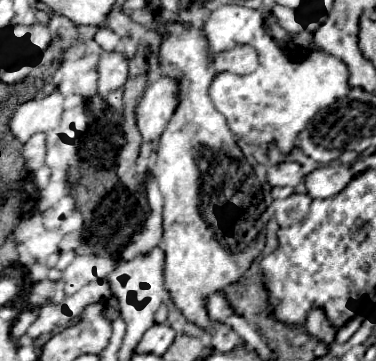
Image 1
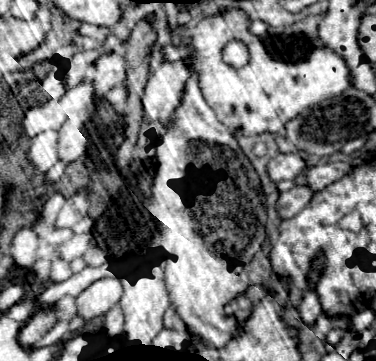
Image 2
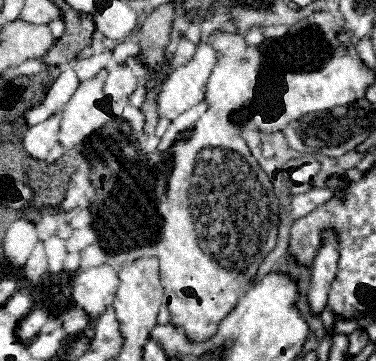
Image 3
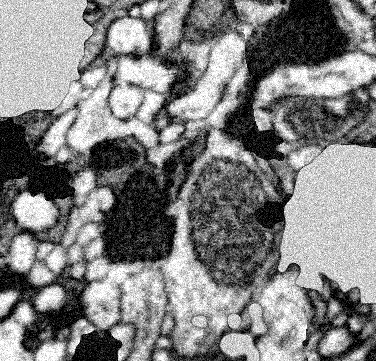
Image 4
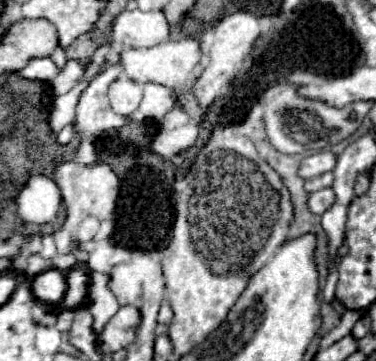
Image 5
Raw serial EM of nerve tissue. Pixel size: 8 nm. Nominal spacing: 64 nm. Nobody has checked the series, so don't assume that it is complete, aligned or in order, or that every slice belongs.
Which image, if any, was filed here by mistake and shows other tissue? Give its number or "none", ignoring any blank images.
none

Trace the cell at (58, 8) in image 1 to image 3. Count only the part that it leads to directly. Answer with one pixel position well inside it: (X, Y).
(117, 20)

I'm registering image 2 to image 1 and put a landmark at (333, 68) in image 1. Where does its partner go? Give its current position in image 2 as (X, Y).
(327, 63)

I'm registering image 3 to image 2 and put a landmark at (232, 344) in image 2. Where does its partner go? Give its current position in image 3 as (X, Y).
(226, 339)

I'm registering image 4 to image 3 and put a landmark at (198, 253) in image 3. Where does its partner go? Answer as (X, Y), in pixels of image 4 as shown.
(200, 264)

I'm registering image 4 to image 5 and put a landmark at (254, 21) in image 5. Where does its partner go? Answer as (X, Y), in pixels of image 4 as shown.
(252, 10)

